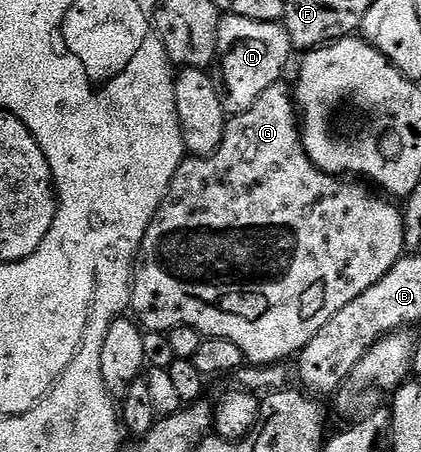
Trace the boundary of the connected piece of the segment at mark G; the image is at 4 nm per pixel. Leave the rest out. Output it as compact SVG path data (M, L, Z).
M280 83L261 91L257 103L243 113L236 113L230 118L223 132L221 143L215 153L207 157L188 156L178 167L169 183L169 191L157 211L153 215L153 223L149 223L149 231L145 231L145 239L139 248L138 258L133 266L133 284L131 287L130 312L134 320L146 332L170 333L173 327L193 327L204 337L220 337L229 339L229 343L237 343L241 347L244 358L252 366L277 365L286 362L286 357L294 358L357 295L369 291L373 283L385 279L389 271L404 256L405 234L403 232L403 215L400 206L392 203L386 196L372 191L366 184L354 185L354 180L344 179L339 175L328 175L318 169L303 150L303 134L301 121L297 116L297 106L290 88Z

